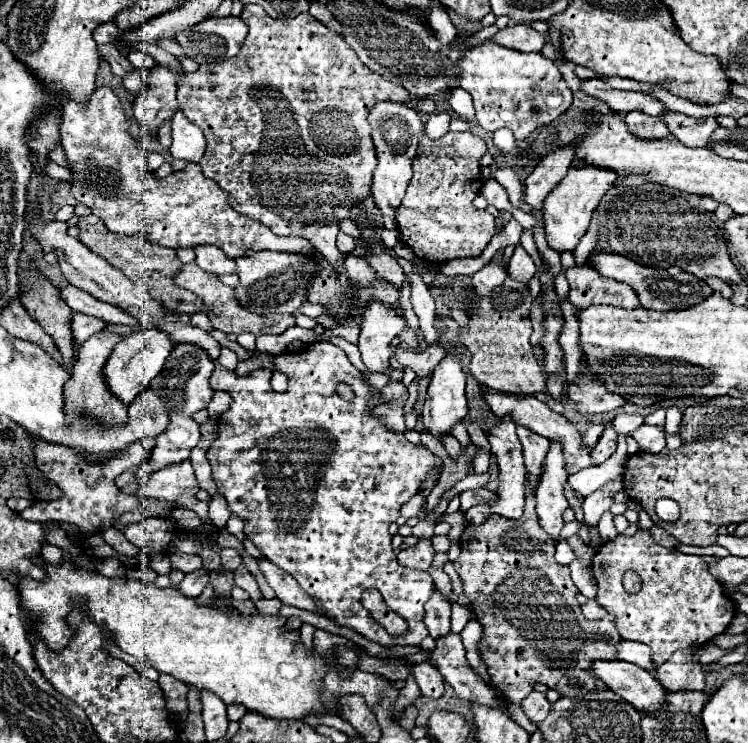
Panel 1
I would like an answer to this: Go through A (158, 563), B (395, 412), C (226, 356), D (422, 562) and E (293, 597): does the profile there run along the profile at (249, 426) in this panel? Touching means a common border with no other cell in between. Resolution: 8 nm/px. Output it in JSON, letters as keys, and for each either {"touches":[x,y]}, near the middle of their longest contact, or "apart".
{"A":"apart","B":{"touches":[380,415]},"C":{"touches":[224,367]},"D":{"touches":[407,566]},"E":{"touches":[295,581]}}

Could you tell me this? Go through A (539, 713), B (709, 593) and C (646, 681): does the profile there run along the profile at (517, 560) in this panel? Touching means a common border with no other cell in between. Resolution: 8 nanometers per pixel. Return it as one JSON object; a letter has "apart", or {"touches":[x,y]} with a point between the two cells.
{"A":{"touches":[525,697]},"B":{"touches":[615,626]},"C":{"touches":[598,677]}}

